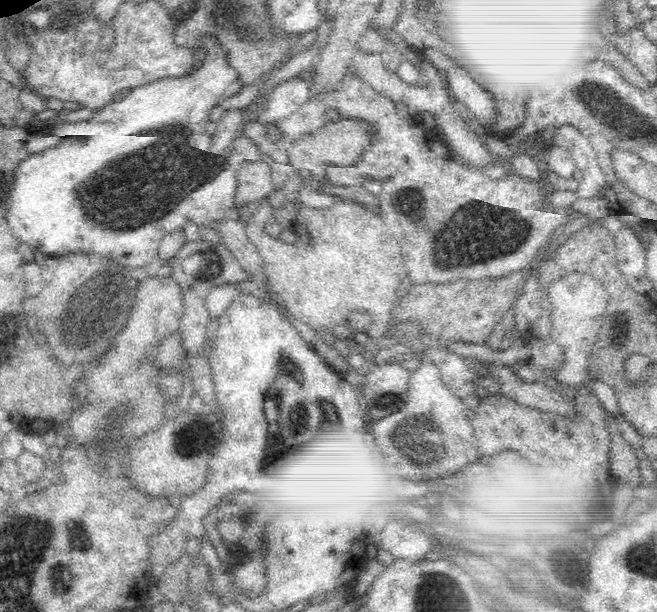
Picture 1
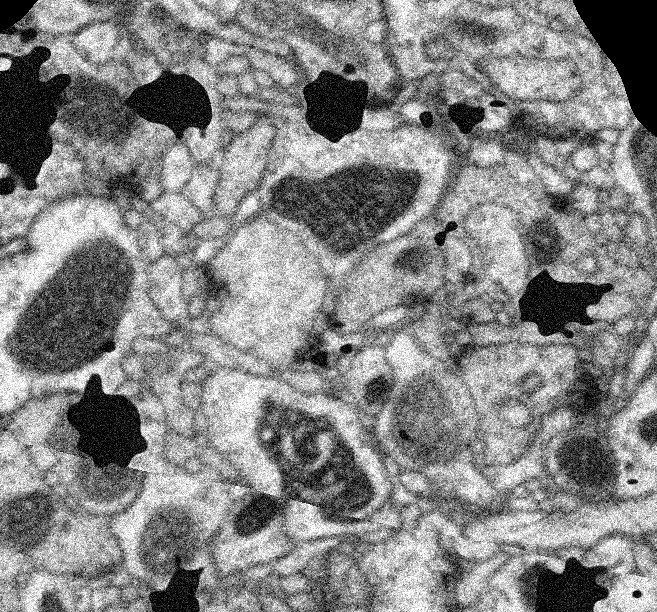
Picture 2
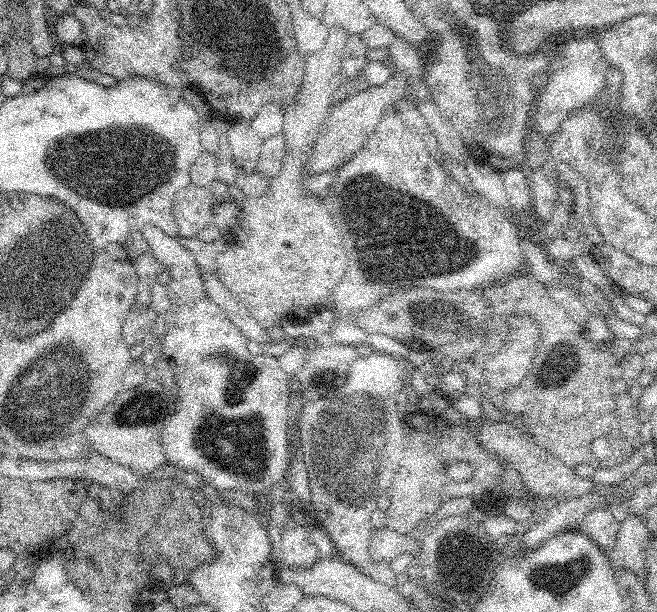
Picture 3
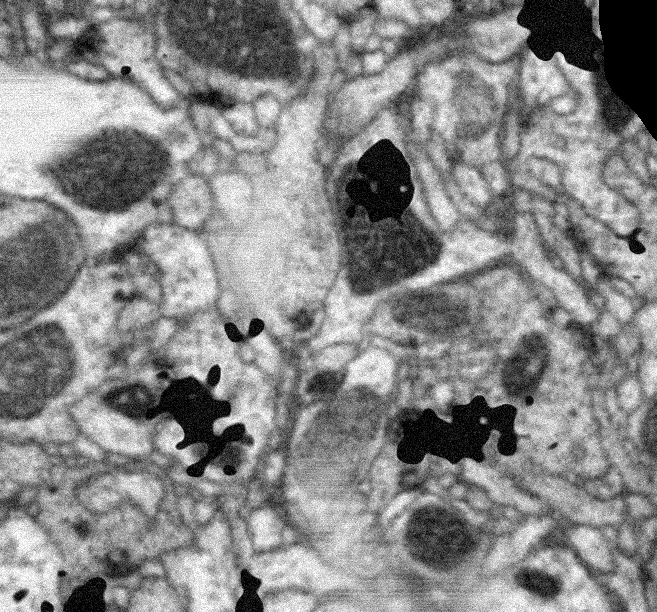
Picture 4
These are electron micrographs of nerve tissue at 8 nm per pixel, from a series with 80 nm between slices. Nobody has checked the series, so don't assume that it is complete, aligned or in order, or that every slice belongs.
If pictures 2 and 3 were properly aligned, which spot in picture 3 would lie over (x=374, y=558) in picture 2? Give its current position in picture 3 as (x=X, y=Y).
(x=209, y=519)

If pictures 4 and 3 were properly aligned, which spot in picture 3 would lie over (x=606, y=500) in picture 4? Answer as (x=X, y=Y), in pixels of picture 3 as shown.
(x=624, y=488)

